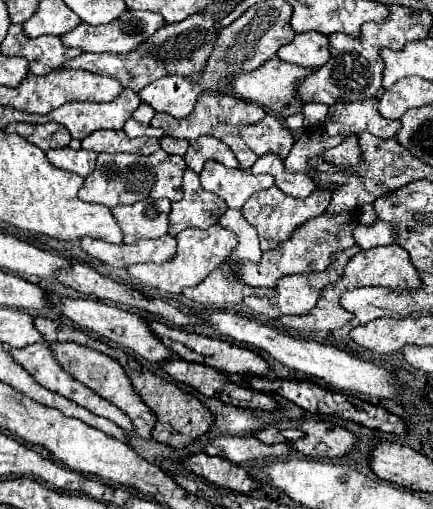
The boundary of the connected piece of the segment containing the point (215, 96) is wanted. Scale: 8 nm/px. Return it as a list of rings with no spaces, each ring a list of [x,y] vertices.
[[[209,92],[209,94],[203,94],[195,106],[195,110],[187,116],[187,118],[173,118],[169,114],[161,114],[157,112],[151,120],[151,126],[157,126],[157,128],[163,128],[167,136],[171,138],[187,138],[187,140],[197,140],[199,136],[215,136],[217,140],[225,142],[237,156],[241,168],[249,170],[257,156],[255,152],[251,152],[243,140],[239,140],[239,134],[237,134],[237,126],[239,124],[255,124],[259,122],[259,118],[265,116],[265,110],[259,106],[259,104],[253,104],[253,102],[247,102],[247,100],[241,100],[241,98],[235,98],[235,96],[229,96],[229,94],[219,94],[219,92]]]

